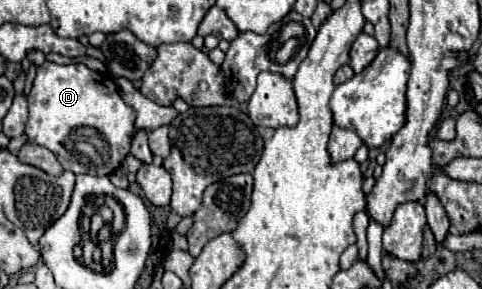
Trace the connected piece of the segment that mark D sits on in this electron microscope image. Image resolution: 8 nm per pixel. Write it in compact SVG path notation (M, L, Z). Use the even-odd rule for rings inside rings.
M45 61L41 67L37 67L37 77L29 93L29 121L25 127L25 135L29 137L29 143L43 145L53 151L63 169L69 169L75 175L109 175L129 153L133 119L135 111L121 99L111 75L91 71L85 65L57 65L51 61Z

